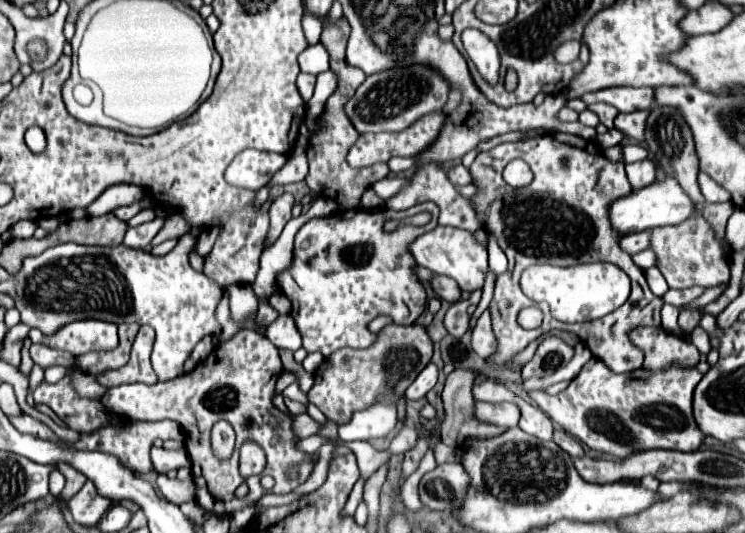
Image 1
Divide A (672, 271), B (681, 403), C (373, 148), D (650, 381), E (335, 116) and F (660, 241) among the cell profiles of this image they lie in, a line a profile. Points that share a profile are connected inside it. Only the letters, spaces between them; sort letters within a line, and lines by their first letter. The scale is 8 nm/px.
A F
B D
C
E

